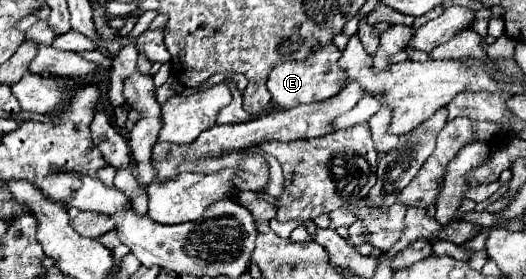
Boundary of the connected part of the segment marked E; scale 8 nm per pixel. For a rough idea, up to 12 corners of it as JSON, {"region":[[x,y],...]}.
{"region":[[333,42],[269,72],[273,104],[285,110],[341,90]]}

